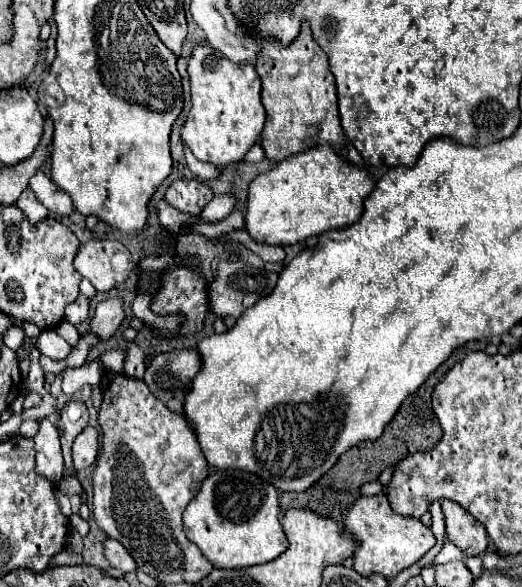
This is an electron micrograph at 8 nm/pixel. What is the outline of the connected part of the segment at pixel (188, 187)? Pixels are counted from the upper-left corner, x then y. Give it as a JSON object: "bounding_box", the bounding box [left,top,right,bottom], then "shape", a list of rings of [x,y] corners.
{"bounding_box":[166,180,212,214],"shape":[[[178,180],[166,190],[166,202],[188,214],[200,214],[212,198],[212,190],[196,180]]]}

